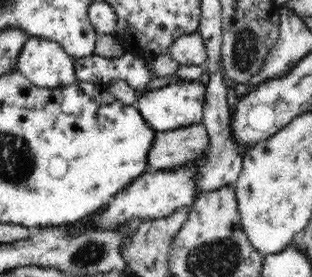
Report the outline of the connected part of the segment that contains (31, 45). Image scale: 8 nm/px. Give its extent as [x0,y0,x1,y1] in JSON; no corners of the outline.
[16,37,77,87]

